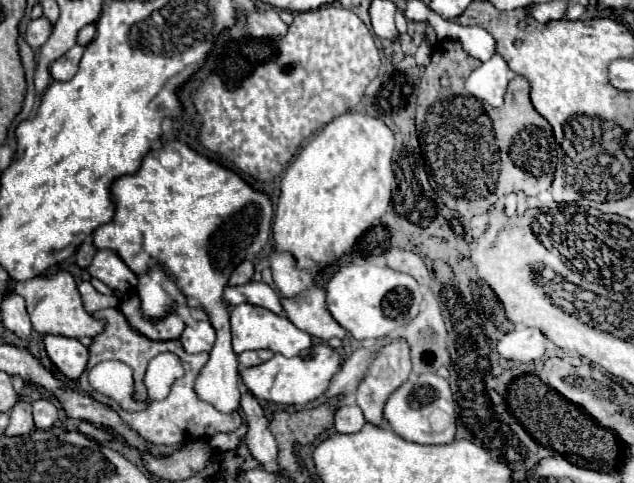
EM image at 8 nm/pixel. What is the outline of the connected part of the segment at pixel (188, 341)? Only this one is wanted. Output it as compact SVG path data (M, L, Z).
M197 322L197 326L187 326L181 334L181 344L185 352L199 354L209 352L215 342L215 330L209 322Z

